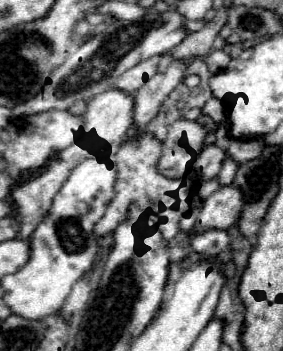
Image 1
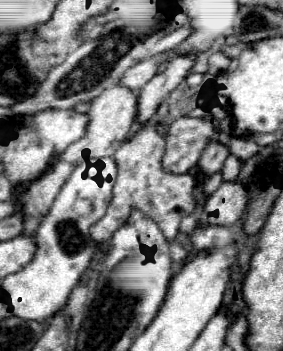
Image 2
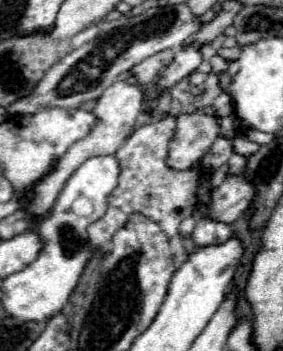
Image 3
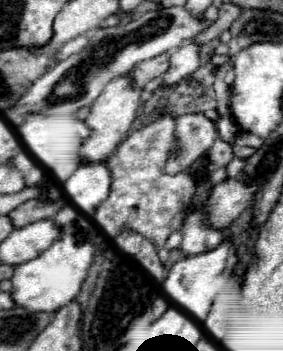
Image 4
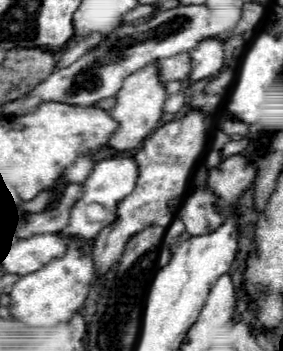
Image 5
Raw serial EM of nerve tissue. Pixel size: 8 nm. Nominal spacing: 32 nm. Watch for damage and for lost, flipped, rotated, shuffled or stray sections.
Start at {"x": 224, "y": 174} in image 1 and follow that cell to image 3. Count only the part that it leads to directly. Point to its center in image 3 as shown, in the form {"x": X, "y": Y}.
{"x": 237, "y": 163}

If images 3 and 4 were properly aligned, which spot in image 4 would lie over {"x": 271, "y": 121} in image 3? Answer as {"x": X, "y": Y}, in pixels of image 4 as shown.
{"x": 266, "y": 126}

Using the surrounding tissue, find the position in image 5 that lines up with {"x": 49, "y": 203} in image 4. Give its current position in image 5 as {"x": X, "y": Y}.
{"x": 48, "y": 218}

